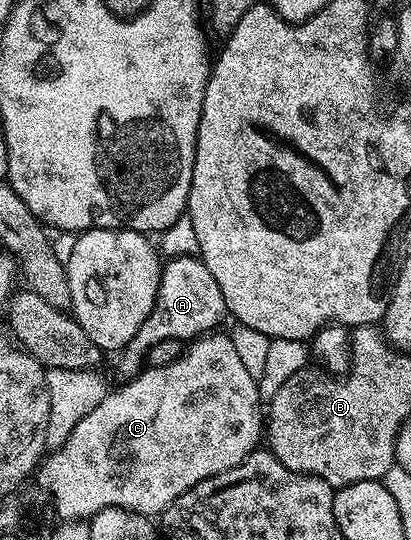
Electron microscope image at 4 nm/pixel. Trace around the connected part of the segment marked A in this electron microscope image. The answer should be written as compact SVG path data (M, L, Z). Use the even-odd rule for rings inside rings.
M182 255L176 259L167 259L162 264L157 297L145 325L141 325L141 329L137 329L137 333L128 341L126 347L118 352L117 359L119 359L119 371L123 374L122 378L124 380L134 379L140 371L144 370L147 351L153 349L153 345L157 345L157 341L169 341L170 339L194 341L214 332L218 328L215 326L222 319L225 319L226 315L225 297L221 297L221 289L217 289L217 281L213 281L213 273L209 273L209 269L204 265L202 259L193 255Z

